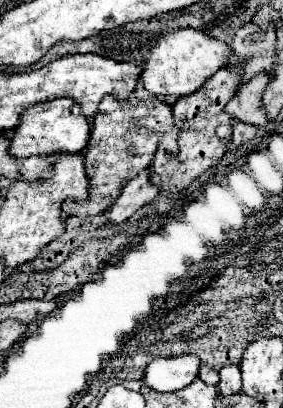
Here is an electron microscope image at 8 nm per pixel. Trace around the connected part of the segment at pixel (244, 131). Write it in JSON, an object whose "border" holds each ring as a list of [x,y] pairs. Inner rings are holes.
{"border":[[[234,120],[234,134],[232,134],[232,140],[230,140],[230,148],[236,150],[240,144],[252,140],[254,134],[256,134],[256,126],[240,122],[240,120]]]}

